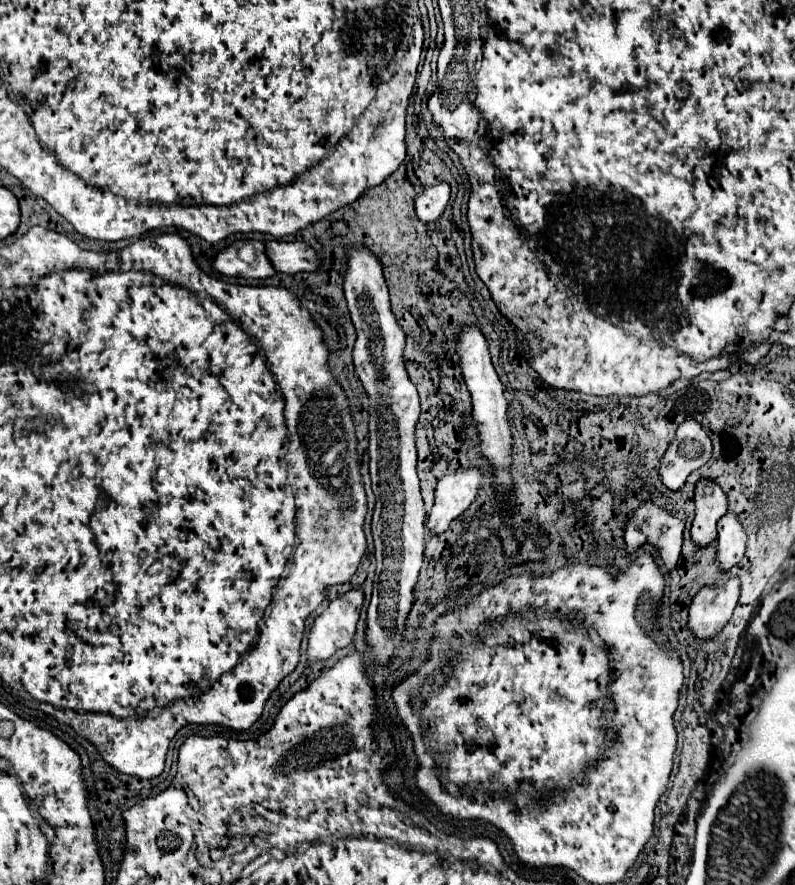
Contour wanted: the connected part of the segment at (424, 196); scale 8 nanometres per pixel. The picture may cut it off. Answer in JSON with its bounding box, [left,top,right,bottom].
[415,182,451,224]

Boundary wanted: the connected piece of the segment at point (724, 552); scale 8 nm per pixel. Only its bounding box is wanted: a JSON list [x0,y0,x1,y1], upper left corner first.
[717,512,747,572]

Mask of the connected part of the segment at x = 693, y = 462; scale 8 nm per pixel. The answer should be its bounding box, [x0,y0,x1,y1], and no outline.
[659,420,711,490]

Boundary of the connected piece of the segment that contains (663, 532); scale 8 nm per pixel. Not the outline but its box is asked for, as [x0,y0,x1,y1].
[625,502,683,572]

